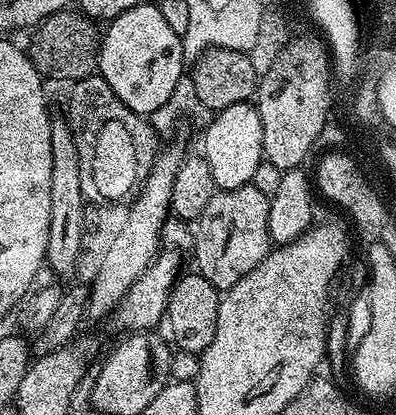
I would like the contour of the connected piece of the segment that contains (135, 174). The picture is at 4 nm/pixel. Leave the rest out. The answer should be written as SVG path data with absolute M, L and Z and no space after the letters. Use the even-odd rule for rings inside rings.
M132 111L118 113L118 117L106 117L90 141L78 141L78 129L70 129L79 152L80 183L82 196L92 203L110 203L120 201L133 194L133 187L141 186L151 171L160 149L150 149L150 141L134 141L134 121L141 121L145 116ZM132 191L132 192L131 192Z

